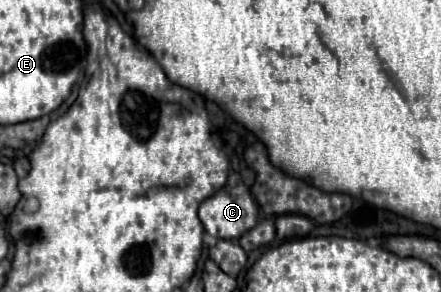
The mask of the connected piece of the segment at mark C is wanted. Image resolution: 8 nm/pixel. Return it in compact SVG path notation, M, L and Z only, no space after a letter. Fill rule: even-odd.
M237 173L229 177L229 183L205 199L199 207L199 219L205 231L219 239L239 239L245 231L257 223L259 209Z

